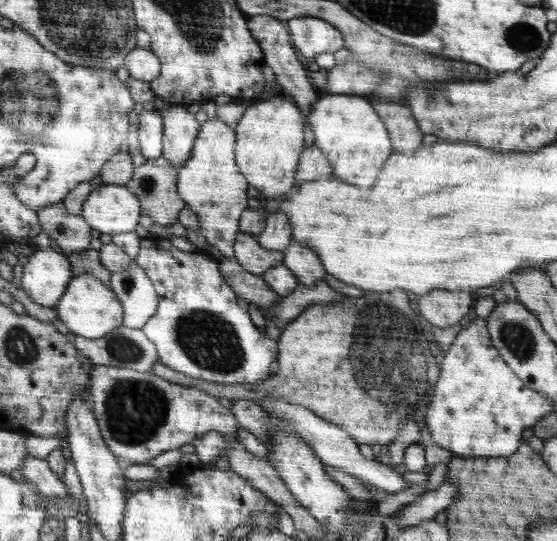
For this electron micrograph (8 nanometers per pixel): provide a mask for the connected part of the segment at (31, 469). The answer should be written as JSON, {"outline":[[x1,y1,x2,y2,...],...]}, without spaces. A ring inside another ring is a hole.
{"outline":[[30,456,19,474,24,474,30,482,36,484,43,497,61,497,70,500,70,490,64,479,52,470,48,459]]}

